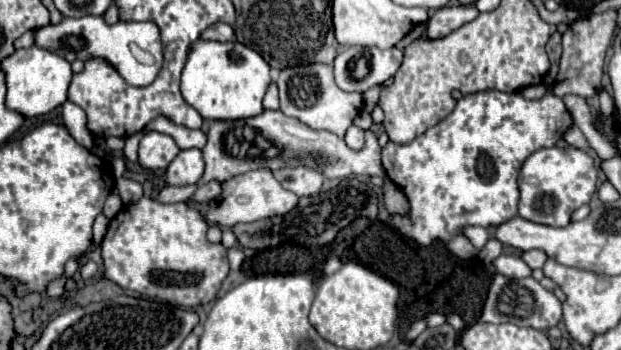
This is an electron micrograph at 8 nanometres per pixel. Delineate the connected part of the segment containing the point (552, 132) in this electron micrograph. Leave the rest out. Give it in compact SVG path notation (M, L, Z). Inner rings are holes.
M486 90L478 94L466 94L458 100L458 106L436 126L414 138L410 144L388 142L382 148L382 166L386 176L404 192L410 212L406 216L392 218L394 228L404 236L410 236L422 246L430 246L436 240L452 240L462 234L466 226L496 226L516 216L518 206L518 172L524 160L540 150L554 146L564 130L572 124L572 118L558 96L544 96L542 100L524 100L518 92Z

